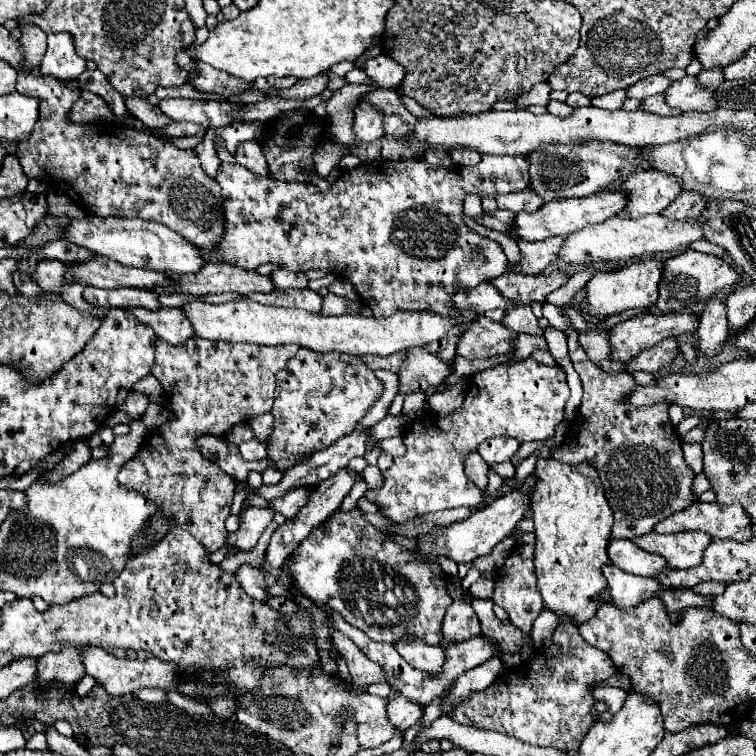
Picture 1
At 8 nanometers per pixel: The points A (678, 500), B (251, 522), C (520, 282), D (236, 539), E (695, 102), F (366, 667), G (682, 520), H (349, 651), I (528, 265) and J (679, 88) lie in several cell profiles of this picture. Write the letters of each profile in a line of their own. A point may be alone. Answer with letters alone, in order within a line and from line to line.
A
B D
C
E J
F H
G
I

